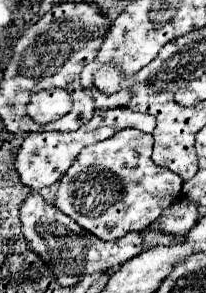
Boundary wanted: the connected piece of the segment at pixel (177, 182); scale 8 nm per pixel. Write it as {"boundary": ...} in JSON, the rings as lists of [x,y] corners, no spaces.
{"boundary":[[[125,129],[97,145],[85,147],[63,175],[55,205],[103,241],[145,229],[181,197],[183,185],[179,175],[153,163],[151,147],[153,137],[139,129]]]}

